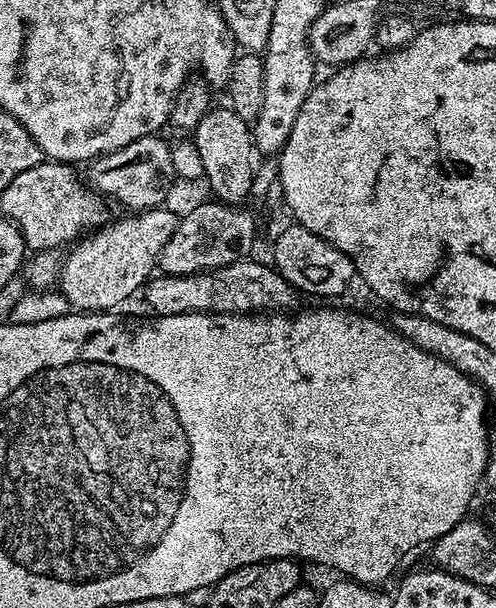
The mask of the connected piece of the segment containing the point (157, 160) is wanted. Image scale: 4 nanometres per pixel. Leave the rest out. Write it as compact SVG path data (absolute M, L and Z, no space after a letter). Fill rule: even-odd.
M160 136L134 140L121 150L92 159L87 167L87 185L105 199L113 198L114 201L121 202L126 208L125 211L154 210L164 204L167 190L176 178L174 164L170 160L171 151L171 145L167 141L164 143Z

